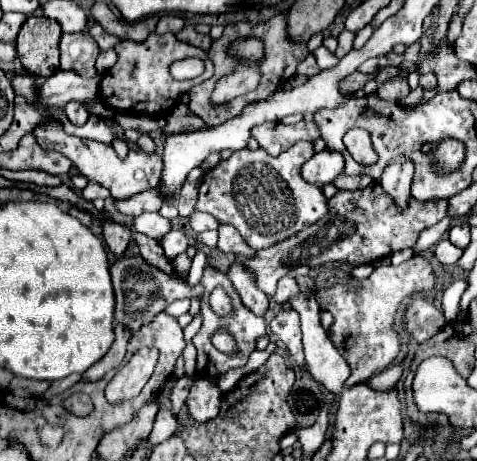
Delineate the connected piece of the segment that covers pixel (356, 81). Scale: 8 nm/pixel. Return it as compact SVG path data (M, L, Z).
M355 71L355 73L351 73L349 77L345 77L345 79L339 81L339 89L341 89L341 91L361 91L361 89L363 89L363 83L371 81L373 77L375 77L375 75L365 77L363 73Z

